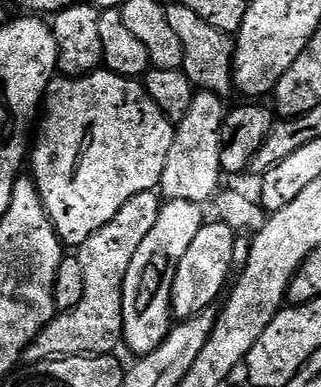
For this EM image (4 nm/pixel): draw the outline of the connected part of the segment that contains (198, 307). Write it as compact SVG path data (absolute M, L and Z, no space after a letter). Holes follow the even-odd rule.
M216 220L206 221L195 235L191 248L187 248L183 260L179 260L175 272L173 285L173 312L172 317L184 320L203 312L207 307L214 305L222 297L227 283L230 281L229 270L234 269L233 253L238 235L222 222ZM225 281L226 286L225 286ZM221 289L222 294L221 294ZM221 294L221 295L220 295Z

